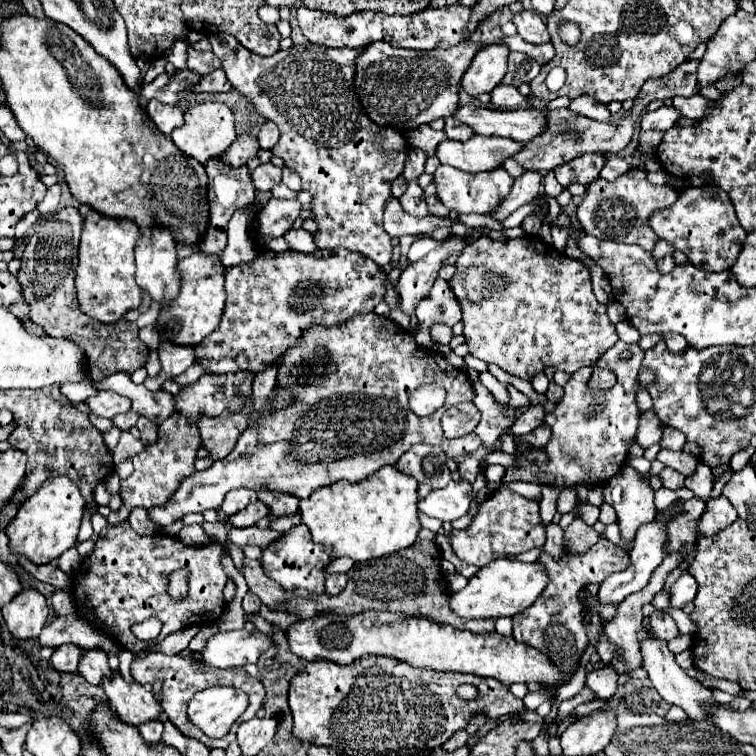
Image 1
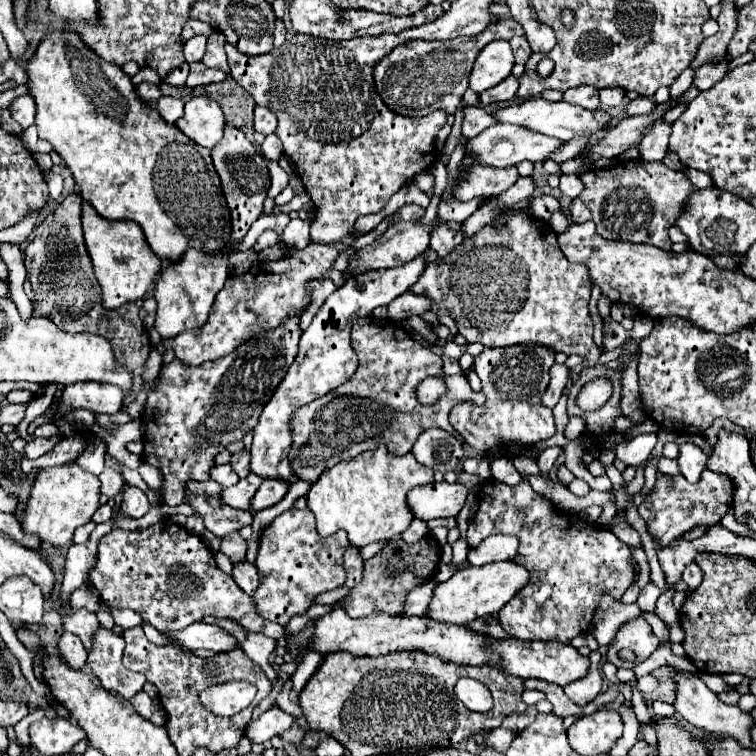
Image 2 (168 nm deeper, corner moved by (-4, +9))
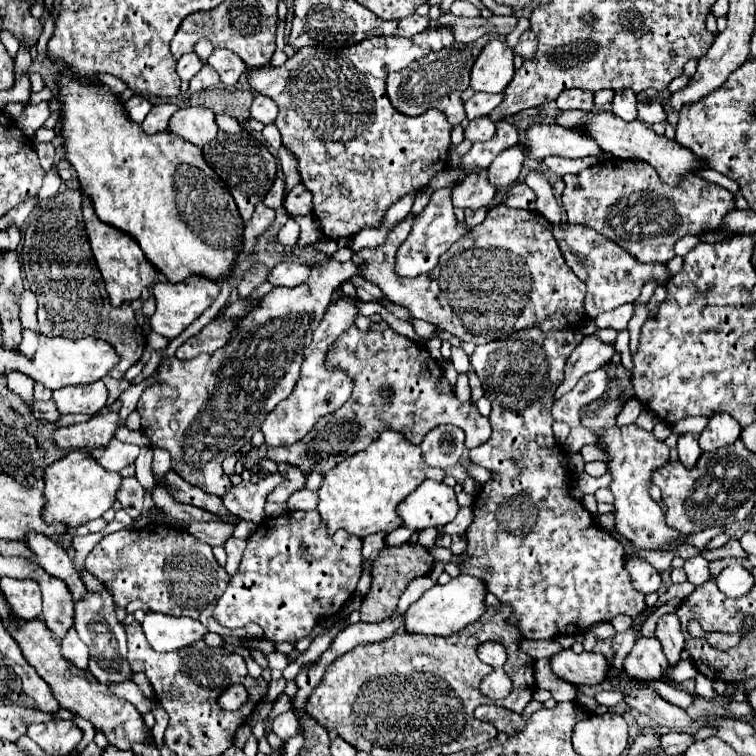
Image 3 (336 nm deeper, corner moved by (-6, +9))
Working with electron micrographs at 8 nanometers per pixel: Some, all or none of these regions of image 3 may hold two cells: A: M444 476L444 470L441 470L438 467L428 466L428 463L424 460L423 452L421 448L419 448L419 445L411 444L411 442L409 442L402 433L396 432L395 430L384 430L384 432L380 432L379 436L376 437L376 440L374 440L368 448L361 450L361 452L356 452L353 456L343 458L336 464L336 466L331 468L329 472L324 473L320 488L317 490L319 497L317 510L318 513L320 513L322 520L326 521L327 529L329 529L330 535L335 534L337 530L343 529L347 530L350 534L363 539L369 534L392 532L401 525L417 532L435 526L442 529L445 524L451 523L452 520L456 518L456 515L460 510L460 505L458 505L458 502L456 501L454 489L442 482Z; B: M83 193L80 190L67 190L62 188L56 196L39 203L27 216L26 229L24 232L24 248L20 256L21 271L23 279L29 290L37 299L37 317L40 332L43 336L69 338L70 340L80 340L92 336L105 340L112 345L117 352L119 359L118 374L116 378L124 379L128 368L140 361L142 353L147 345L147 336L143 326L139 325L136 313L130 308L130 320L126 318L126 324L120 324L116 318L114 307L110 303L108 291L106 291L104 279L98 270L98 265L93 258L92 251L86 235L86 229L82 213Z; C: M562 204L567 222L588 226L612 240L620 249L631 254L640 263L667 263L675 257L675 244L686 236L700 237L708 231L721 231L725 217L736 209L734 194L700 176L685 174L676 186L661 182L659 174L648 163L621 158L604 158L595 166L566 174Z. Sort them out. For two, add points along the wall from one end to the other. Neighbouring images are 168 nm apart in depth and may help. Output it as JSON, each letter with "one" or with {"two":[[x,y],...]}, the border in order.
{"A":{"two":[[441,481],[429,478],[422,481],[398,504],[395,508],[395,514],[401,524]]},"B":"one","C":"one"}

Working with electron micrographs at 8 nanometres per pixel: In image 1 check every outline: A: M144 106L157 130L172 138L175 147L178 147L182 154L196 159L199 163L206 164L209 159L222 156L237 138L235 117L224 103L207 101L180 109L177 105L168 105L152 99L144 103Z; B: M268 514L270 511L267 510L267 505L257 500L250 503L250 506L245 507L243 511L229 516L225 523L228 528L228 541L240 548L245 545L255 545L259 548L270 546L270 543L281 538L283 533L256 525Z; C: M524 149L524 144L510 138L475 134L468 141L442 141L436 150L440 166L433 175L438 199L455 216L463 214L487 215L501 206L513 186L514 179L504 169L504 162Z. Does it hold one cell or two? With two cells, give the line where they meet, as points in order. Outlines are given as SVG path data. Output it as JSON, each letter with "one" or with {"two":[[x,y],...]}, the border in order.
{"A":{"two":[[184,109],[184,121],[168,135]]},"B":{"two":[[255,525],[241,527],[228,528]]},"C":{"two":[[441,164],[443,163],[471,173],[492,170],[502,166]]}}

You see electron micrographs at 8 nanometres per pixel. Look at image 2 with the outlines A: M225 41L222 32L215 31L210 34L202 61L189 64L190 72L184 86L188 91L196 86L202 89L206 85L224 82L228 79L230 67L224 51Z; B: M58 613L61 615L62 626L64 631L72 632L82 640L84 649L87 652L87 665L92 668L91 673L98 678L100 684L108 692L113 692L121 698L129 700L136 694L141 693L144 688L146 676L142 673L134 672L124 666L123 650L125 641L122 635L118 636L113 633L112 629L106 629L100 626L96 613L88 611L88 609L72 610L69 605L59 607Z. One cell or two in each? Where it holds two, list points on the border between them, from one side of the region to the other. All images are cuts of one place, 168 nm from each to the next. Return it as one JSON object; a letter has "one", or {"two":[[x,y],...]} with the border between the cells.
{"A":{"two":[[201,63],[207,67],[227,72]]},"B":{"two":[[100,626],[93,637],[89,653]]}}

